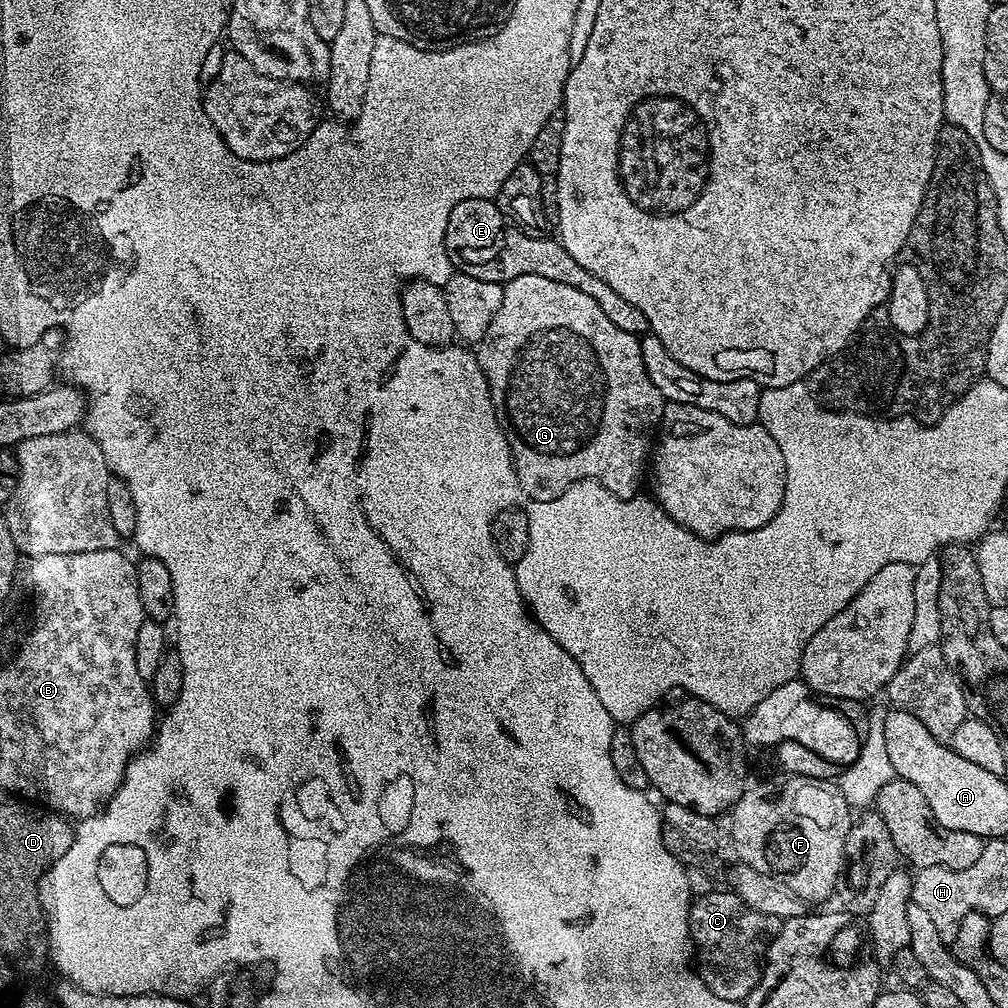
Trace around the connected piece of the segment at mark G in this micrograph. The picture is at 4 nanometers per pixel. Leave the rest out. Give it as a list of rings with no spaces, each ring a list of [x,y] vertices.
[[[522,274],[522,278],[514,278],[504,285],[502,306],[498,306],[498,314],[494,314],[490,330],[486,330],[478,345],[480,369],[484,371],[492,395],[496,422],[499,431],[504,434],[506,447],[512,452],[512,465],[516,467],[514,480],[521,484],[522,491],[532,500],[558,498],[580,480],[597,480],[602,486],[606,486],[606,490],[610,490],[610,494],[630,500],[641,491],[640,483],[646,480],[646,469],[649,467],[650,453],[654,447],[654,433],[660,427],[666,401],[662,394],[658,394],[658,386],[650,382],[650,374],[646,374],[646,362],[642,362],[638,337],[626,330],[618,330],[612,316],[604,313],[604,310],[604,304],[594,302],[590,294],[582,294],[582,290],[574,290],[574,286],[553,282],[551,278],[538,278],[538,274]]]

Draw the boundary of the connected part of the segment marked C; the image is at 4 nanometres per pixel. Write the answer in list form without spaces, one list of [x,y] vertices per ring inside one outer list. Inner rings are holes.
[[[714,890],[710,894],[693,899],[688,921],[690,922],[688,935],[692,938],[698,971],[706,982],[706,986],[710,990],[714,990],[714,994],[718,994],[718,998],[741,1002],[747,1000],[754,990],[754,986],[758,986],[760,973],[764,967],[764,957],[767,956],[770,942],[780,928],[781,920],[776,916],[767,916],[746,906],[746,902],[742,902],[742,898],[738,898],[736,893],[731,890],[725,890],[725,892]]]

